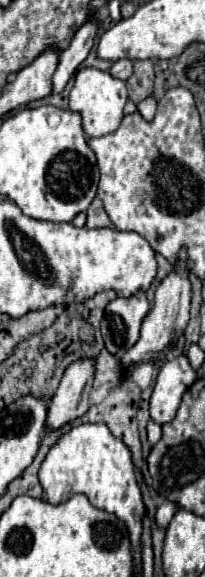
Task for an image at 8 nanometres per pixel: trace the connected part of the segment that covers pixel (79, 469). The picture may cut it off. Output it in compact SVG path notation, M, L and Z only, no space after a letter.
M83 423L71 427L61 439L49 449L41 469L39 481L47 495L49 503L61 503L69 499L69 495L83 493L89 497L93 507L101 507L109 513L115 513L121 521L125 521L129 529L129 537L135 549L135 559L141 559L141 521L145 515L145 505L141 497L141 489L137 485L133 473L133 461L129 449L111 435L105 423Z

